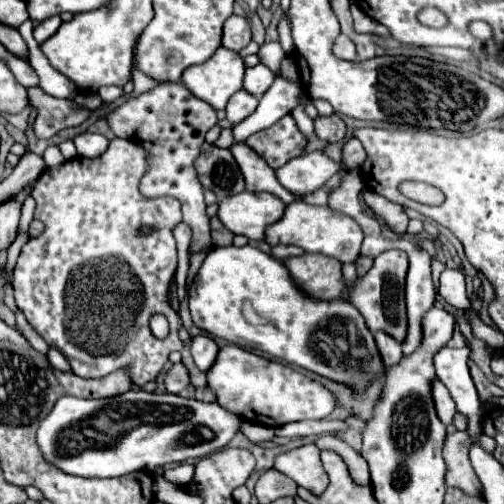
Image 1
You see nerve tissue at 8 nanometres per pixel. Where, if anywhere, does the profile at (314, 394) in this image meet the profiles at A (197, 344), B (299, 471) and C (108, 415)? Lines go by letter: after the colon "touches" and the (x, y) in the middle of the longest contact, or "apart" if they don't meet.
A: touches (214, 361)
B: apart
C: touches (230, 410)

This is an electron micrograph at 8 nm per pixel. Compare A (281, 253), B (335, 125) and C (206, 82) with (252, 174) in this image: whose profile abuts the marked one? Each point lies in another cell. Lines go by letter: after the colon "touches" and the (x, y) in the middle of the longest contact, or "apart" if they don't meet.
A: apart
B: apart
C: apart

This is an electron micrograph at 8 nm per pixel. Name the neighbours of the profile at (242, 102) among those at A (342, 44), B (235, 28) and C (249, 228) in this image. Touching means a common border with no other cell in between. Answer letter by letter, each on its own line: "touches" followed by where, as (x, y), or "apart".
A: apart
B: apart
C: apart

